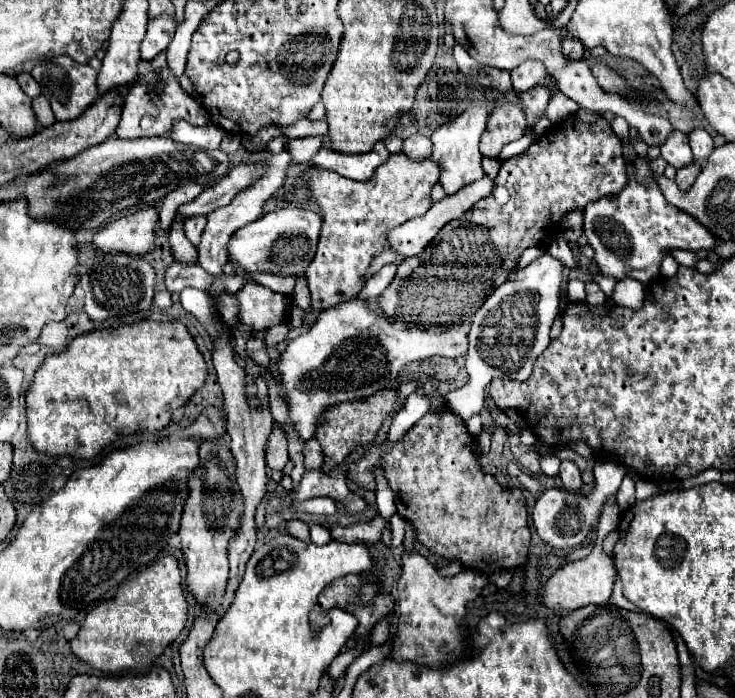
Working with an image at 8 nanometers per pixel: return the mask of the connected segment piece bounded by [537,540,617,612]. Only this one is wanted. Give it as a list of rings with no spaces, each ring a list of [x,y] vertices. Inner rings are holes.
[[[597,540],[595,548],[591,550],[591,554],[583,560],[577,562],[569,562],[563,568],[559,568],[547,582],[545,586],[541,586],[537,598],[539,602],[549,608],[549,610],[557,610],[557,612],[573,612],[577,608],[583,608],[587,604],[607,604],[613,592],[613,580],[615,580],[615,566],[613,566],[613,558],[605,556],[601,550],[601,542]]]

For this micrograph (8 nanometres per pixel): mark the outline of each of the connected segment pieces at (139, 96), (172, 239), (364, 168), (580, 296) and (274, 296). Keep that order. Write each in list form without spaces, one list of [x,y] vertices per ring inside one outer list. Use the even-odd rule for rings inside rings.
[[[143,62],[139,66],[139,80],[129,90],[129,94],[125,98],[121,122],[115,130],[115,134],[119,138],[169,136],[169,126],[177,118],[185,118],[193,126],[207,126],[209,124],[209,116],[205,114],[205,108],[201,106],[201,102],[197,102],[195,98],[191,98],[183,92],[177,78],[173,78],[173,74],[169,74],[169,68],[163,68],[161,72],[155,72],[149,64]]]
[[[175,222],[169,230],[169,248],[173,254],[173,260],[179,264],[197,264],[197,248],[191,246],[191,242],[185,238],[181,230],[181,222]]]
[[[377,142],[375,148],[365,154],[337,154],[323,146],[311,158],[311,162],[319,168],[333,170],[345,178],[351,178],[357,182],[367,182],[373,178],[375,170],[387,162],[387,158],[389,158],[389,152],[387,152],[385,144]]]
[[[569,280],[569,300],[571,302],[583,302],[585,300],[585,284],[581,280]]]
[[[245,284],[237,292],[239,302],[239,320],[251,330],[267,330],[275,324],[283,324],[289,320],[289,300],[259,284]]]

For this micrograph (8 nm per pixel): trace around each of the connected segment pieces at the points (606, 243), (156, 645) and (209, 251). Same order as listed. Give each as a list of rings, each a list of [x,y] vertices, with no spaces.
[[[627,162],[627,176],[627,186],[619,194],[599,198],[583,210],[583,234],[595,252],[593,260],[599,264],[603,276],[613,276],[615,280],[635,278],[647,286],[659,276],[659,264],[671,248],[689,252],[713,250],[717,238],[695,218],[689,218],[689,214],[669,204],[657,182],[639,182],[633,162]]]
[[[165,556],[120,585],[113,598],[102,599],[91,608],[79,634],[69,642],[77,658],[105,672],[137,668],[161,656],[161,652],[181,634],[187,622],[187,598],[181,586],[179,564]]]
[[[285,148],[281,154],[271,154],[269,150],[261,150],[261,152],[247,152],[243,154],[241,158],[241,164],[265,164],[265,174],[261,174],[261,178],[257,178],[251,186],[247,186],[245,190],[241,190],[233,200],[231,204],[223,206],[223,208],[217,208],[215,212],[211,212],[207,216],[207,226],[205,226],[205,232],[203,232],[203,238],[201,238],[201,244],[199,244],[199,264],[211,274],[211,276],[221,276],[223,274],[223,266],[227,264],[227,242],[231,238],[231,234],[235,230],[239,230],[241,226],[249,224],[249,222],[255,222],[261,214],[263,214],[263,204],[283,186],[285,182],[285,176],[287,176],[287,168],[293,164],[291,160],[291,154],[289,150]]]

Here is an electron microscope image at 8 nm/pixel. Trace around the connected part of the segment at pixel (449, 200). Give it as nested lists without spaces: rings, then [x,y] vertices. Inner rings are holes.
[[[483,176],[481,180],[477,180],[477,182],[473,182],[473,184],[465,186],[465,188],[461,188],[461,192],[457,192],[457,194],[453,194],[453,196],[445,196],[441,202],[435,202],[435,204],[425,212],[425,216],[411,218],[411,220],[407,220],[405,224],[401,224],[401,226],[393,228],[391,232],[387,232],[385,238],[387,238],[389,246],[391,246],[391,250],[399,256],[399,260],[405,260],[405,258],[411,258],[411,256],[421,254],[421,252],[425,250],[425,246],[437,236],[437,232],[439,232],[449,220],[461,218],[467,210],[473,208],[473,204],[475,204],[477,200],[487,198],[487,196],[491,194],[491,190],[493,190],[493,180],[487,178],[487,176]]]

